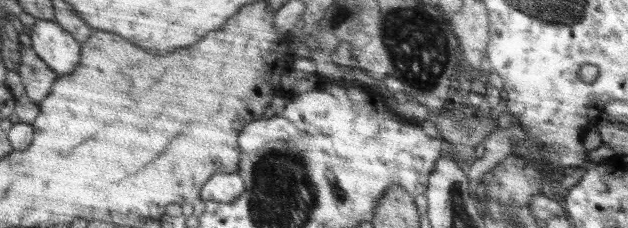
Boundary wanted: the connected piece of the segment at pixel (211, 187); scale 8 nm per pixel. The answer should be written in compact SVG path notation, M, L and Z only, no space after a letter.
M237 172L215 173L202 186L200 200L214 200L228 203L234 201L244 191L244 182Z

